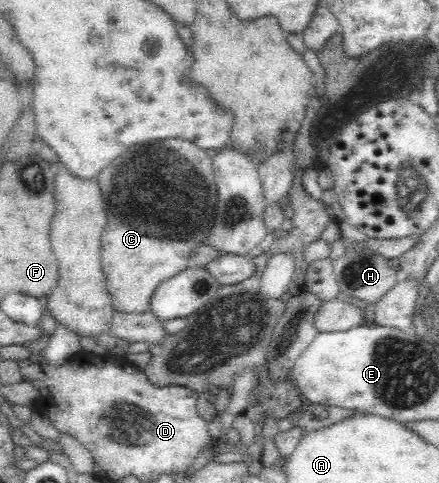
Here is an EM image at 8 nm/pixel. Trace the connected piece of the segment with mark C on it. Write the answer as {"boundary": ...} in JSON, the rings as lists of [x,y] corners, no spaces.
{"boundary":[[[169,139],[135,145],[119,159],[121,163],[113,161],[105,167],[98,181],[107,204],[108,219],[108,225],[101,235],[101,267],[115,311],[143,313],[150,311],[150,299],[157,286],[190,267],[191,251],[195,245],[205,244],[207,235],[211,233],[209,215],[213,215],[211,211],[218,201],[217,185],[213,181],[213,154],[189,141]]]}

